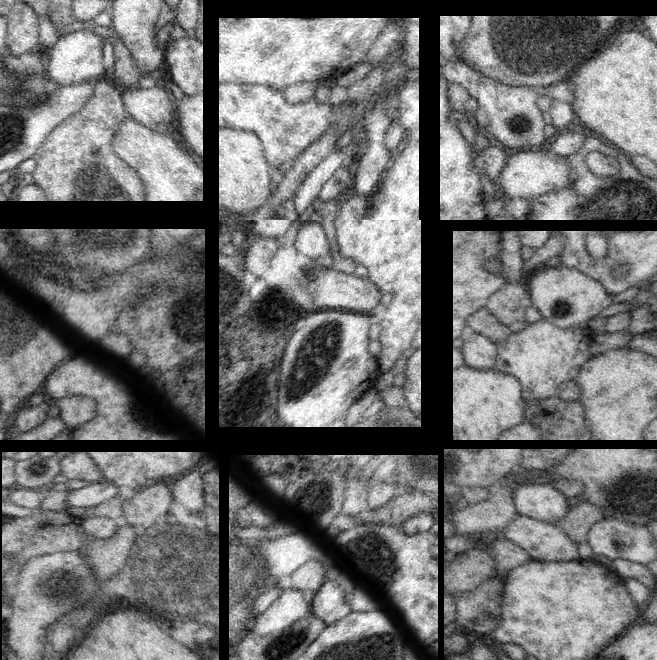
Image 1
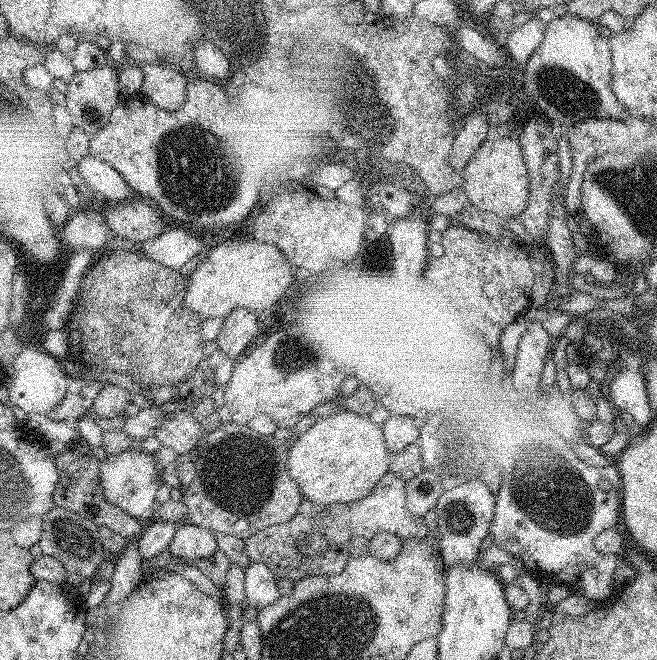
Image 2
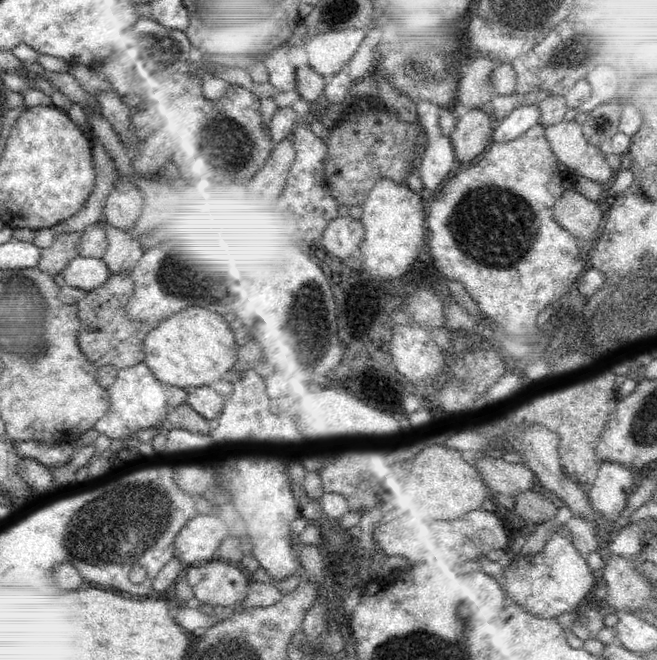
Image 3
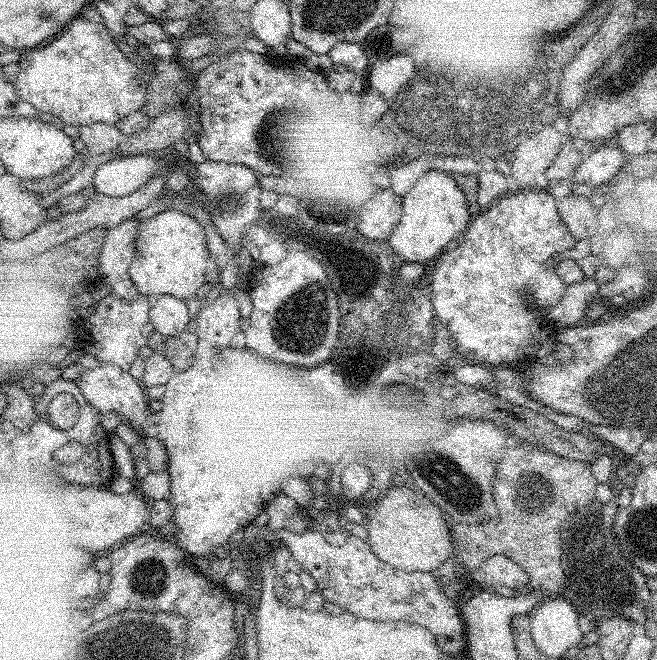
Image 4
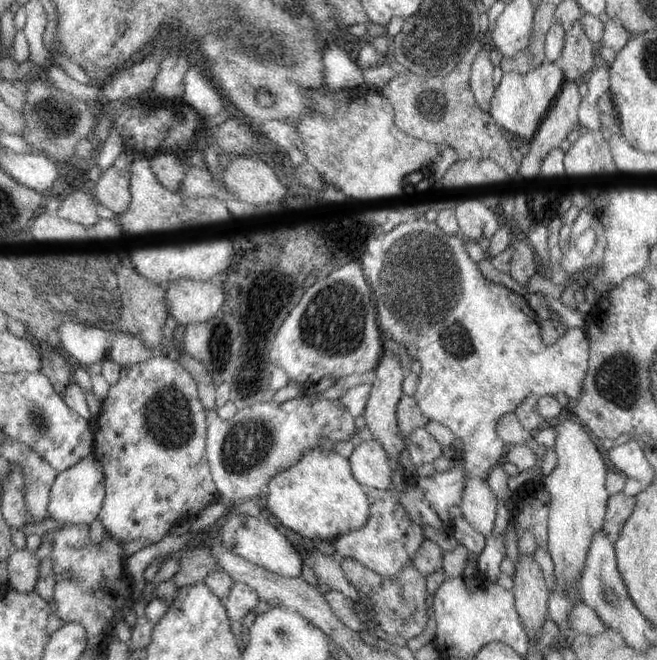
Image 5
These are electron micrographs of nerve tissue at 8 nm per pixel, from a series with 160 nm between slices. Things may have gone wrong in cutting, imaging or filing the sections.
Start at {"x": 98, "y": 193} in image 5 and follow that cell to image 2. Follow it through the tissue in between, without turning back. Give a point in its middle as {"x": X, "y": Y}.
{"x": 90, "y": 99}

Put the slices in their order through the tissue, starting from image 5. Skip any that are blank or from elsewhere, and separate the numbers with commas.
5, 4, 1, 3, 2

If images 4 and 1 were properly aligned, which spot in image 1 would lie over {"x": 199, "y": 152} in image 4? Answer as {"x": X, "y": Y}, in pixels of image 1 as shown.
{"x": 452, "y": 524}

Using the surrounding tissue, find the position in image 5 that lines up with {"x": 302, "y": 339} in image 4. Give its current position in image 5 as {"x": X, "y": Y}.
{"x": 349, "y": 306}

